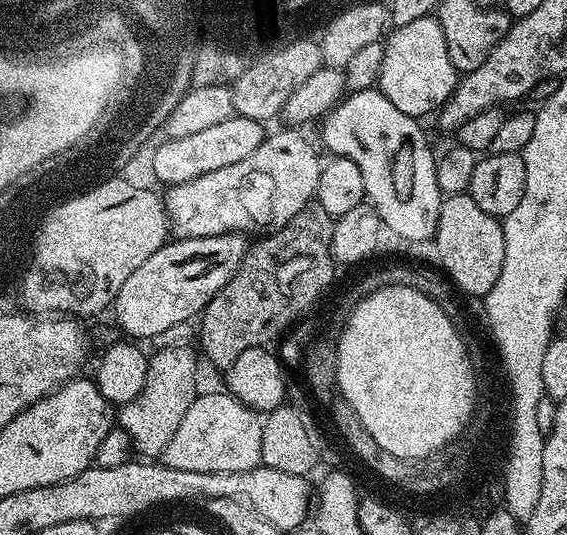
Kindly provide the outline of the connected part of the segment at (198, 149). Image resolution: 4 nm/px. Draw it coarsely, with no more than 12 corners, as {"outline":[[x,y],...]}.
{"outline":[[234,114],[165,138],[153,176],[169,186],[223,170],[259,150],[267,128]]}

